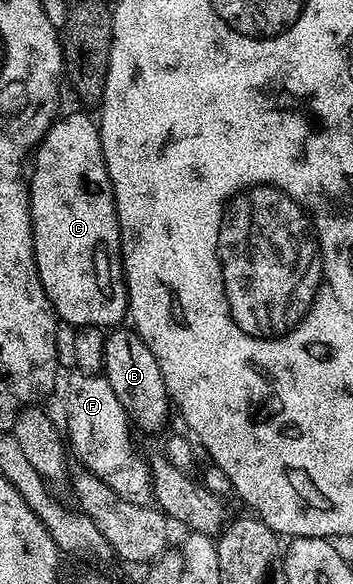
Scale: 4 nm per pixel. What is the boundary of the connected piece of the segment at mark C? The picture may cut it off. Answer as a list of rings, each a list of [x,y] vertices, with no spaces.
[[[86,114],[59,117],[32,154],[34,171],[28,174],[30,219],[34,233],[34,259],[55,314],[65,325],[106,326],[114,328],[128,314],[126,301],[126,273],[122,271],[122,237],[118,227],[118,213],[114,207],[114,193],[104,164],[98,122]]]

